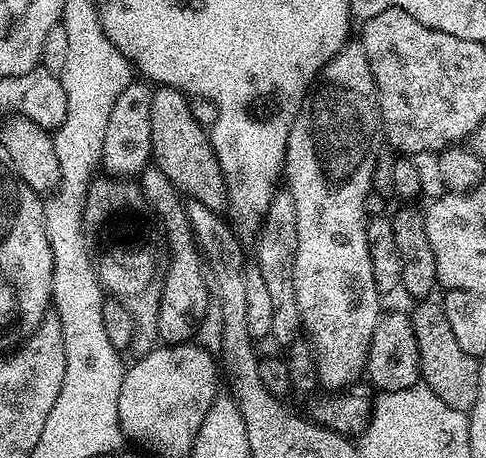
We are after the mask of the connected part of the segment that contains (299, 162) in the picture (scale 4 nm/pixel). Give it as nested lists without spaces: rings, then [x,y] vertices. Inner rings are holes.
[[[348,43],[334,56],[316,78],[317,84],[306,94],[302,101],[300,111],[294,120],[292,131],[288,135],[286,144],[286,164],[284,166],[284,181],[288,184],[288,191],[296,203],[296,251],[292,258],[294,267],[294,290],[296,291],[296,303],[300,307],[302,316],[302,328],[308,334],[310,343],[314,350],[314,362],[318,368],[316,378],[317,384],[326,391],[337,391],[347,388],[355,380],[357,373],[361,374],[366,367],[366,356],[370,350],[370,340],[376,331],[376,323],[380,316],[378,300],[380,294],[376,287],[376,279],[372,275],[372,255],[368,251],[368,235],[366,234],[366,222],[368,220],[368,210],[366,199],[371,196],[373,183],[373,169],[376,167],[376,157],[378,150],[383,148],[384,134],[382,131],[382,112],[378,106],[378,92],[374,86],[374,76],[372,67],[368,63],[366,53],[361,44]]]

